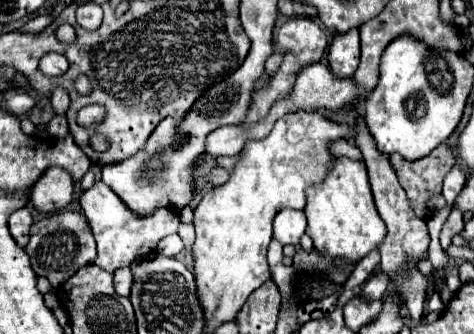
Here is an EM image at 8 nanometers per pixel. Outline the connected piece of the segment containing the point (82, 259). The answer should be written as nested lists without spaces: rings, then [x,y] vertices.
[[[64,211],[64,213],[50,215],[32,223],[30,241],[24,249],[30,257],[34,273],[44,275],[52,283],[54,289],[58,289],[64,281],[68,281],[80,267],[94,263],[96,259],[94,235],[90,231],[86,217],[78,211]]]

